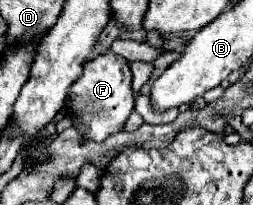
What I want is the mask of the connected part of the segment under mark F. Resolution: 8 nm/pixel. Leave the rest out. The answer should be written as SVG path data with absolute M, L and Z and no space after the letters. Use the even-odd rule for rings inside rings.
M104 53L92 61L86 61L82 77L78 77L68 89L68 99L72 95L74 99L86 105L86 113L72 113L74 127L84 137L98 143L114 133L124 131L124 123L134 111L134 91L130 83L132 83L132 73L122 57L116 57L114 53Z

